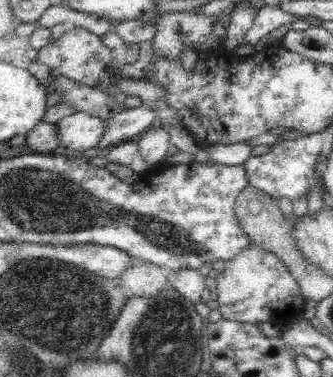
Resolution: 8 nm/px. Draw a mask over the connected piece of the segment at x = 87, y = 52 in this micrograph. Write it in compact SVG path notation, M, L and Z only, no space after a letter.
M77 26L73 30L67 29L56 42L49 43L39 49L37 61L59 71L65 78L71 79L78 85L86 87L103 87L103 90L105 90L109 87L115 87L117 83L124 79L120 75L122 68L113 55L112 49L105 46L102 39L96 34Z

